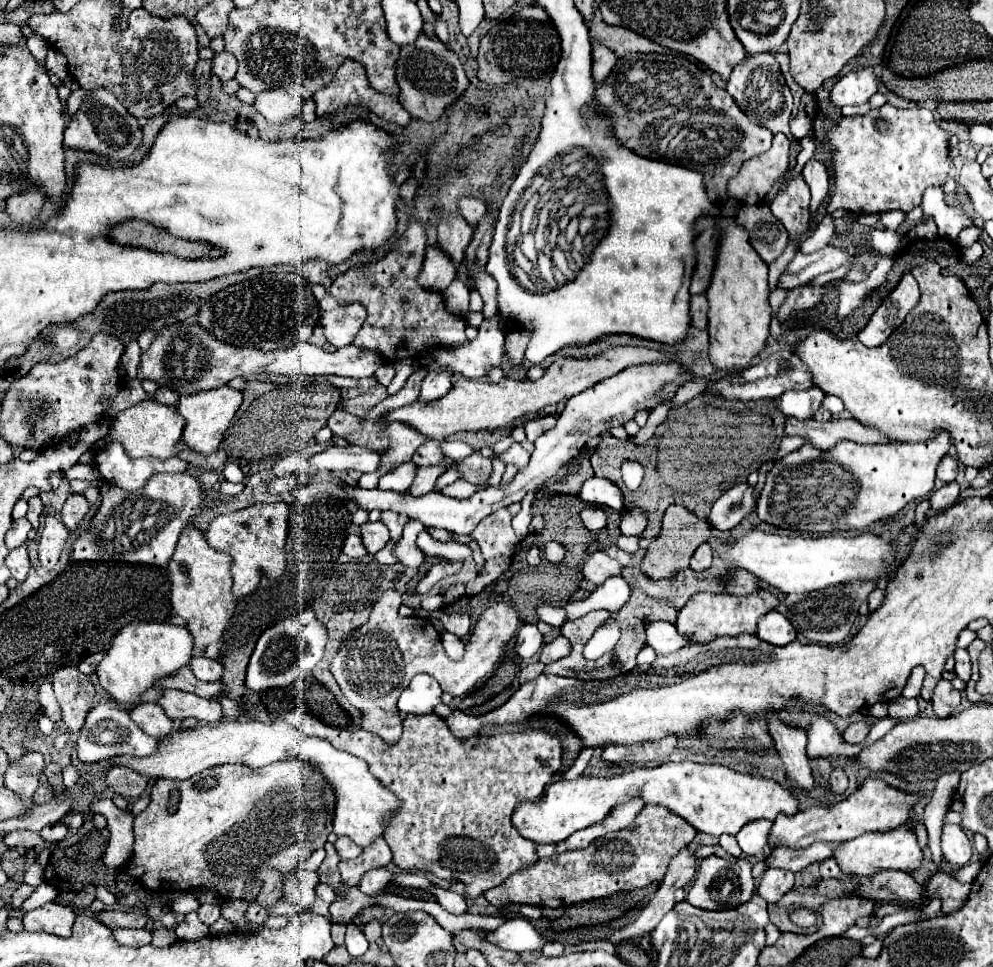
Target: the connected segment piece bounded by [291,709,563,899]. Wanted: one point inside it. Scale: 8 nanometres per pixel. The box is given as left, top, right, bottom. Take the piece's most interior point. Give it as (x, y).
(457, 797)

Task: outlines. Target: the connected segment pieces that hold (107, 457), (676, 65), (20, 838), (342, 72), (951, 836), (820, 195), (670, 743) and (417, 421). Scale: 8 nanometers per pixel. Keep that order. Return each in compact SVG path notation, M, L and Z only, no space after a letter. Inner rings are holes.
M109 443L105 453L95 455L95 463L99 473L113 485L133 491L141 489L145 481L155 473L183 473L187 471L187 463L179 457L169 459L131 459L125 455L121 445Z
M629 53L621 59L617 59L617 65L613 67L613 73L609 81L603 85L597 85L597 99L603 101L605 107L609 107L617 121L617 139L629 147L635 149L635 153L647 157L647 159L657 159L663 163L695 169L703 173L705 177L705 187L707 187L707 197L711 199L713 205L721 205L727 199L727 183L731 177L735 177L741 169L741 165L759 155L765 153L771 145L773 133L767 127L751 123L745 113L737 107L733 97L725 89L719 89L705 65L701 61L687 57L687 55L657 55L657 53ZM683 87L683 103L677 107L665 107L653 111L651 105L657 99L669 101L671 97L679 97Z
M13 831L7 833L3 841L7 847L21 847L21 849L37 849L45 843L45 839L33 831Z
M353 59L343 61L343 63L339 65L335 77L331 79L331 83L319 87L317 93L313 95L313 99L315 99L315 105L317 105L317 113L323 113L323 115L325 115L325 113L333 113L333 111L337 111L337 109L341 109L341 107L347 107L347 105L363 105L363 107L371 109L373 113L377 113L377 115L379 115L381 119L385 119L385 121L393 121L393 123L403 125L403 127L411 121L411 115L401 107L399 99L397 99L395 95L391 97L391 95L387 95L387 93L381 93L381 91L373 89L371 83L369 83L365 65L361 65L361 63L353 61Z
M945 825L941 835L941 849L945 861L951 865L967 865L973 855L973 844L959 825Z
M809 159L803 167L803 177L805 177L805 183L809 185L811 189L811 215L815 215L819 203L825 199L827 191L829 191L829 173L827 173L827 167L815 159Z
M667 735L659 741L643 741L637 745L623 745L623 743L609 743L603 749L603 759L613 761L621 767L625 765L645 765L649 761L665 759L677 743L677 735Z
M619 345L611 347L595 357L563 357L557 355L557 359L547 367L545 375L537 381L519 381L511 377L503 377L499 383L487 383L481 379L459 379L455 381L453 389L435 401L423 403L423 401L413 401L405 407L393 409L385 415L385 423L405 423L407 427L415 429L417 433L425 435L427 439L447 439L459 431L481 431L481 429L495 429L495 427L505 427L511 425L513 421L521 419L527 413L537 413L545 405L557 405L593 385L599 381L617 375L619 371L633 367L633 365L643 365L643 363L667 363L675 361L673 355L665 355L655 349L647 347L635 347L635 345Z

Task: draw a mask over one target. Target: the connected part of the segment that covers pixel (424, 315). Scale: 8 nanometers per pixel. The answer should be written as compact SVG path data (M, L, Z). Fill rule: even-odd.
M411 219L409 229L385 259L351 267L331 285L331 295L337 303L345 305L357 301L367 309L367 319L355 337L355 345L379 351L391 363L397 359L415 357L415 353L421 353L431 343L457 347L467 341L465 319L445 309L441 293L425 293L425 289L421 289L415 281L421 271L421 261L425 259L425 243L425 229Z

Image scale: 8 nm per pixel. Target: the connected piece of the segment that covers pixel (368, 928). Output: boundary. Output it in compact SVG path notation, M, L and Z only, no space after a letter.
M375 919L375 921L367 923L367 925L365 925L365 929L363 929L363 933L365 933L365 937L367 937L367 941L369 941L369 943L375 943L375 941L377 941L377 937L381 935L381 923L379 923L379 919Z

